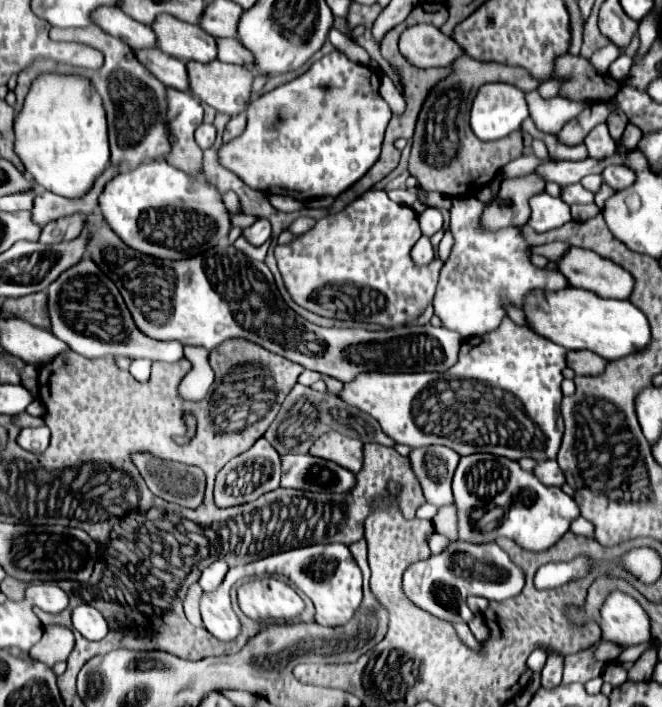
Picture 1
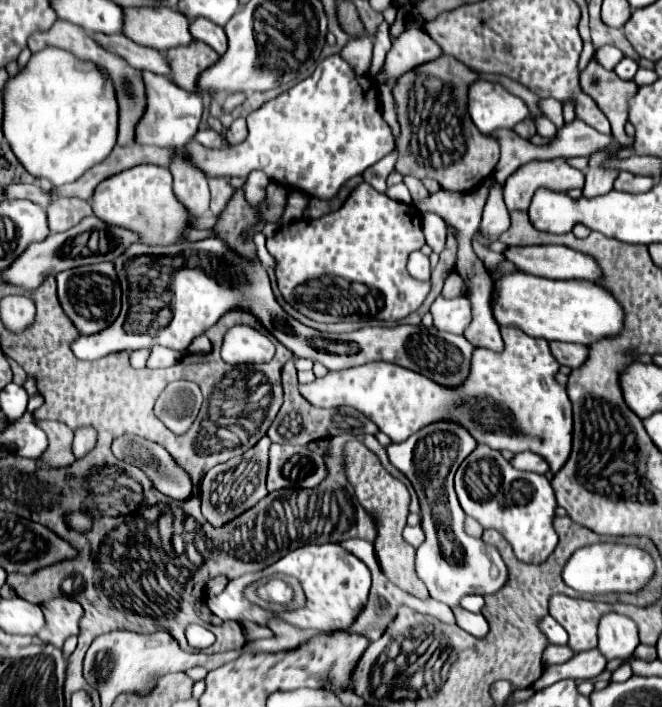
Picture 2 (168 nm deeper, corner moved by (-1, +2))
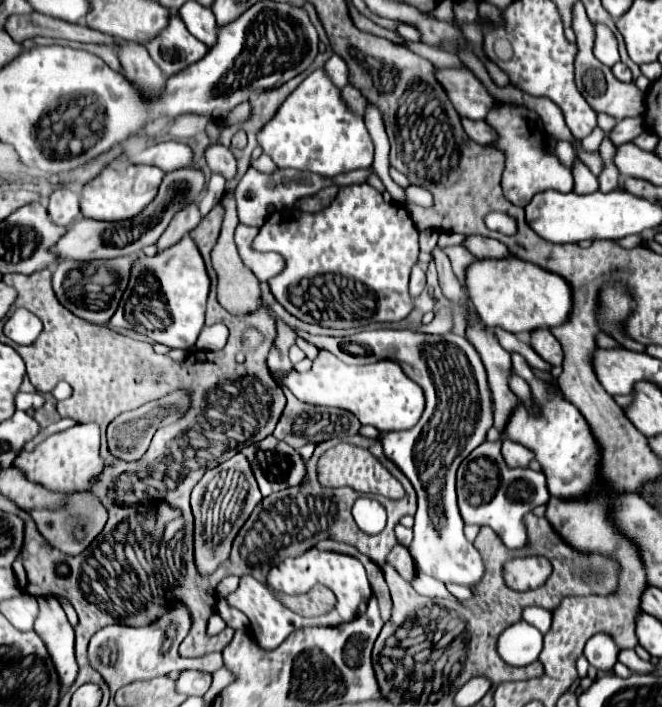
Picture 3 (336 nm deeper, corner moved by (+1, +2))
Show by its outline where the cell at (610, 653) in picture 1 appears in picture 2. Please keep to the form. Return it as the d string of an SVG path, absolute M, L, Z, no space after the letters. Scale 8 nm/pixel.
M548 646L548 650L544 650L544 664L562 664L568 662L570 658L574 658L578 652L572 652L568 646Z

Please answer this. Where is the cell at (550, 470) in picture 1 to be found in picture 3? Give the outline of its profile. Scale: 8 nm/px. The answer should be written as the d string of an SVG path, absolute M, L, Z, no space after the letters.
M506 438L504 444L502 444L502 456L504 456L504 460L506 460L506 464L510 468L528 466L530 460L534 458L534 454L526 446L522 446L522 444L518 444L518 442L510 440L510 438Z

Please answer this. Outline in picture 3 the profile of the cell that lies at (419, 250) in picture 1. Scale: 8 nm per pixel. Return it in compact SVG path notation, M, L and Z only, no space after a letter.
M414 266L412 268L412 274L410 274L410 296L416 298L420 296L420 292L424 290L426 286L426 276L424 276L424 270L420 266Z

